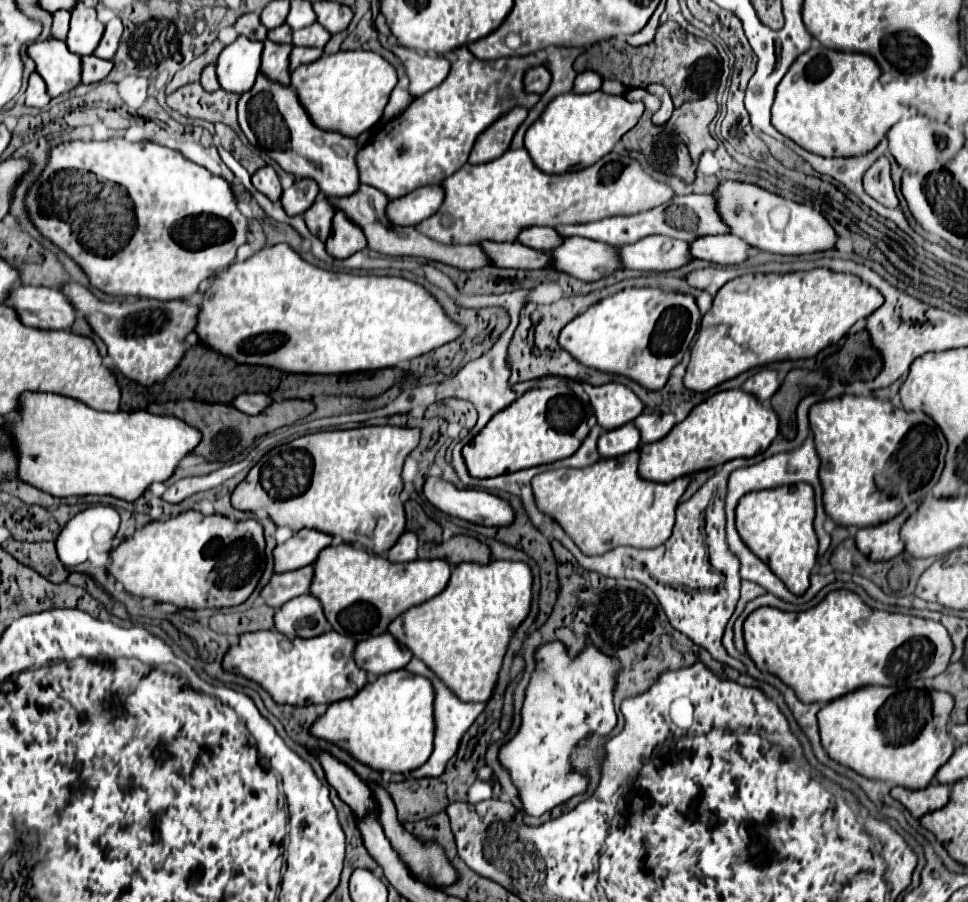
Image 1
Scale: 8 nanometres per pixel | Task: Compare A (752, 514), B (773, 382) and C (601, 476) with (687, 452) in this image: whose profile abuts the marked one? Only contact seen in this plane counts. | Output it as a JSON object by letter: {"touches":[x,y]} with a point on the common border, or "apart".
{"A":"apart","B":{"touches":[754,396]},"C":{"touches":[649,479]}}

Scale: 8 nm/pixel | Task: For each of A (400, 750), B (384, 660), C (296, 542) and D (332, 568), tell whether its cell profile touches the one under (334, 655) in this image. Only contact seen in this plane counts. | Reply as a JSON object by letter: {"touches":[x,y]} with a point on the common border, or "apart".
{"A":{"touches":[349,697]},"B":{"touches":[354,660]},"C":"apart","D":{"touches":[344,635]}}

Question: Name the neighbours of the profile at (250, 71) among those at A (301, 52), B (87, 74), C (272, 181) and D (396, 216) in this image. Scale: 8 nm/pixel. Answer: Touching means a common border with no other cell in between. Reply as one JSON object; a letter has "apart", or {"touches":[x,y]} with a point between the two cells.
{"A":"apart","B":"apart","C":"apart","D":"apart"}

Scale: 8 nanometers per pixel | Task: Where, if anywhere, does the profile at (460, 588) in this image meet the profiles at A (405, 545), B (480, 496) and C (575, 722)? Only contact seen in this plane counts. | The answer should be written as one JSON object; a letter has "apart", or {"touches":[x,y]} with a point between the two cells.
{"A":"apart","B":"apart","C":"apart"}

